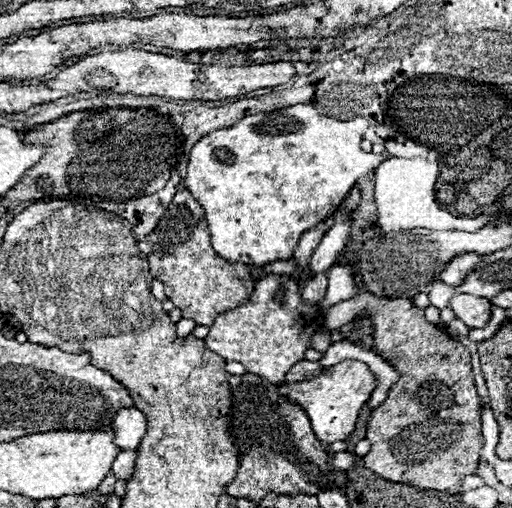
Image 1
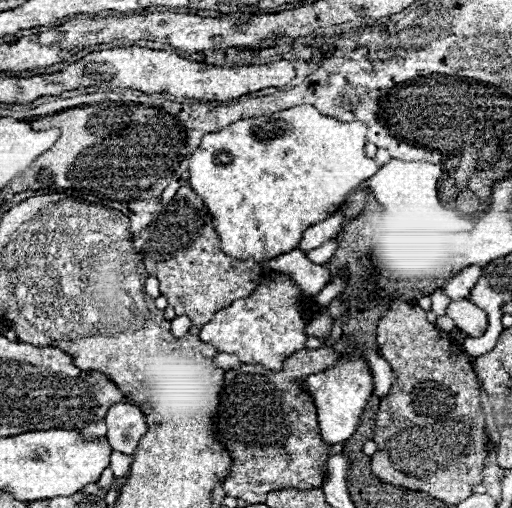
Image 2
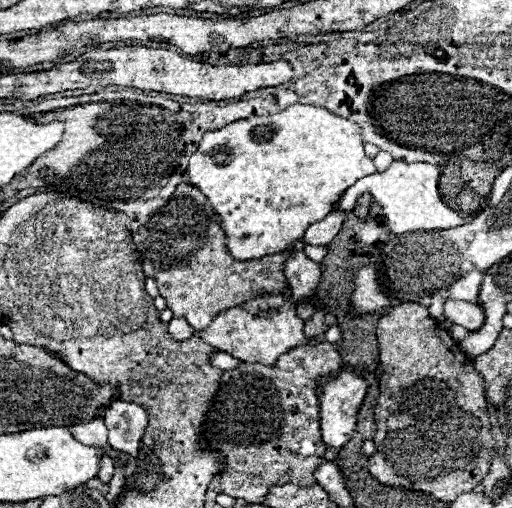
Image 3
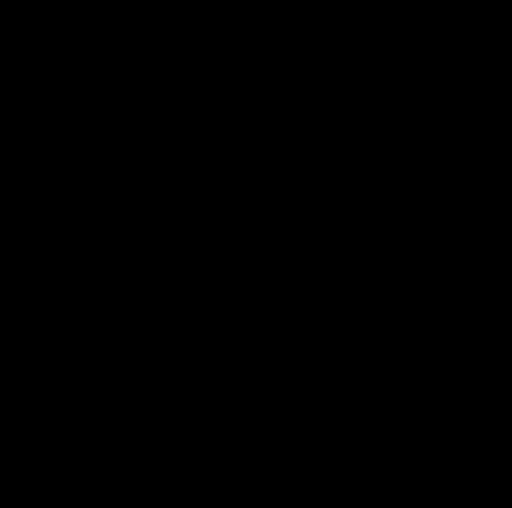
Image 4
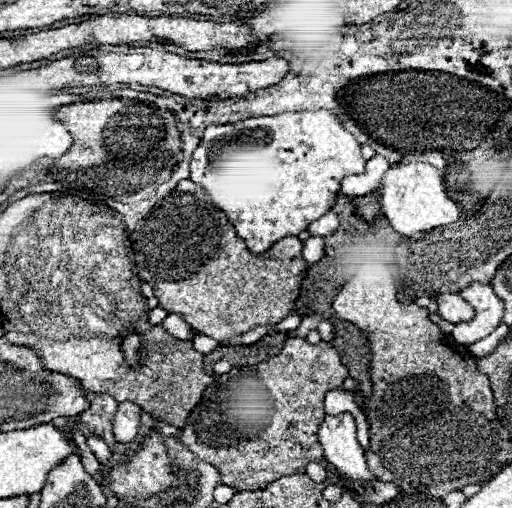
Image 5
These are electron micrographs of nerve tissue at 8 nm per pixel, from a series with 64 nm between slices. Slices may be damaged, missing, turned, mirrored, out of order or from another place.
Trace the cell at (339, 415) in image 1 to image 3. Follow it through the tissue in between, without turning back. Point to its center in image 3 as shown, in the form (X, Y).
(341, 398)

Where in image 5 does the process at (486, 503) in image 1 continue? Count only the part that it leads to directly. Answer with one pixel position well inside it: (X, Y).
(454, 500)

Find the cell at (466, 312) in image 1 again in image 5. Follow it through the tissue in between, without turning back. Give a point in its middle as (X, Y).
(454, 309)

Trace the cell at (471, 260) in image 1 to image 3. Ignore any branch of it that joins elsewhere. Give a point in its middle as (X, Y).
(469, 288)

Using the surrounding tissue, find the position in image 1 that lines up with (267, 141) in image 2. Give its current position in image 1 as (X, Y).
(265, 136)

